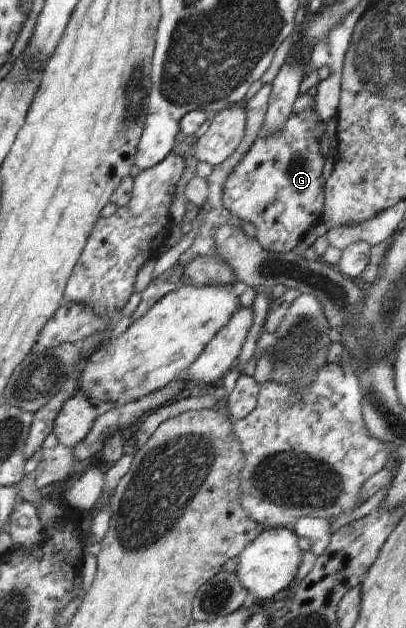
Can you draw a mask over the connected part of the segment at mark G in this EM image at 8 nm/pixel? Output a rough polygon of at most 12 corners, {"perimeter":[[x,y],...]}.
{"perimeter":[[297,96],[227,174],[224,206],[263,249],[320,223],[326,158]]}

